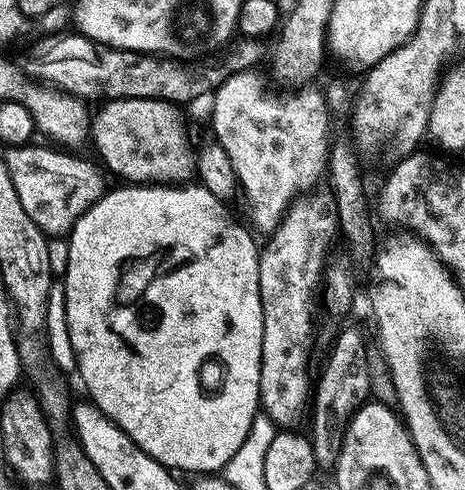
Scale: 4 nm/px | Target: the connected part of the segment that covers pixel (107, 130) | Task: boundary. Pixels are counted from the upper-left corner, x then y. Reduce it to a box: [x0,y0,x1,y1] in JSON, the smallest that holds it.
[90,99,197,185]

